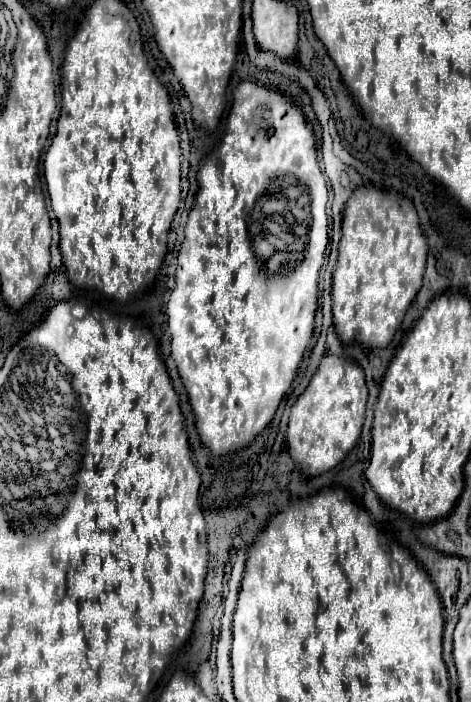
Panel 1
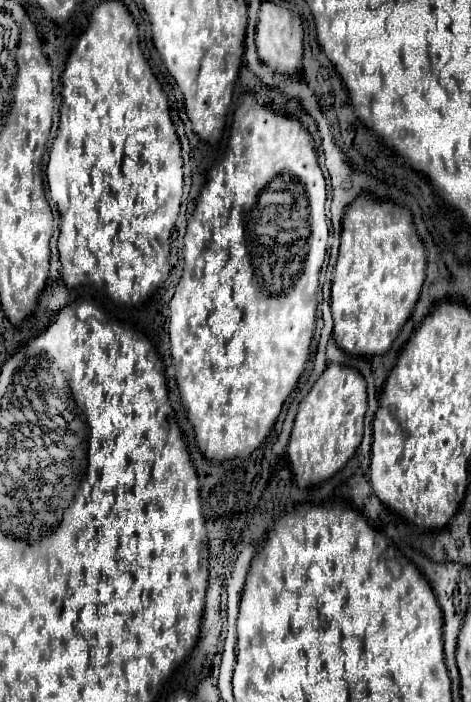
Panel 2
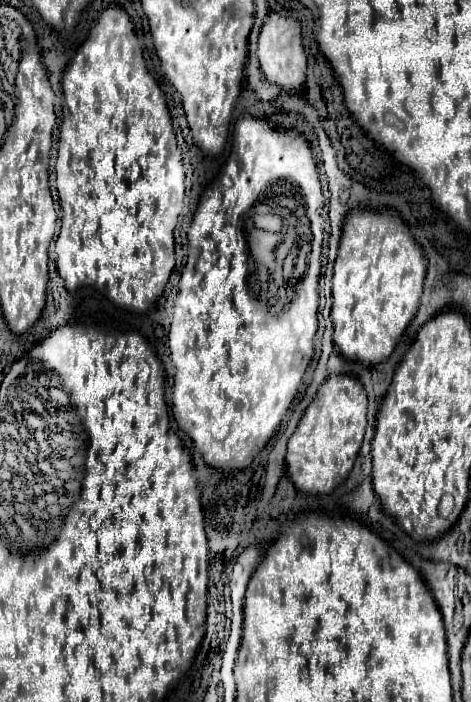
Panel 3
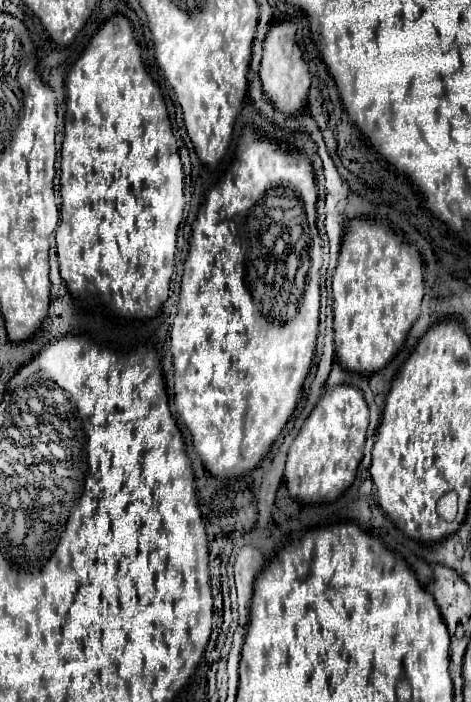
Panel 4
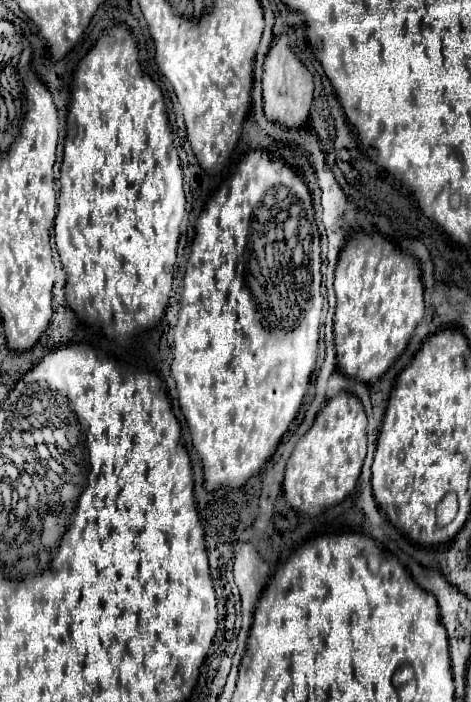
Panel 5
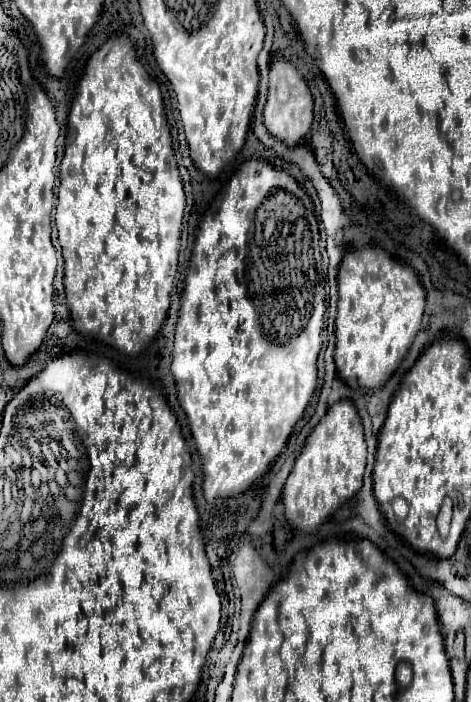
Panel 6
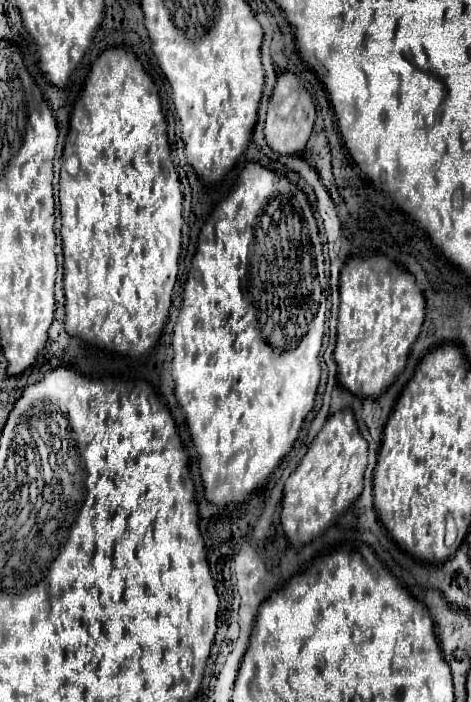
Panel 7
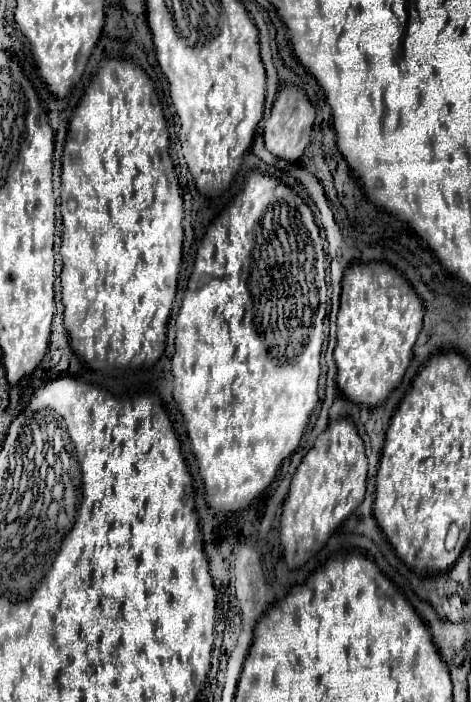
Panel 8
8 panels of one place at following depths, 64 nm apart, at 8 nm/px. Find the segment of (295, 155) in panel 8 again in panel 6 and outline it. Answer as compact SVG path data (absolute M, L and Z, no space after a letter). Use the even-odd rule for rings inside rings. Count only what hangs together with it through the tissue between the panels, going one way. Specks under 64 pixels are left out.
M276 56L276 60L270 64L270 88L268 102L264 108L264 126L276 140L284 142L286 146L296 146L306 140L312 120L314 120L314 100L308 90L308 84L298 74L294 64L286 62L282 56Z

